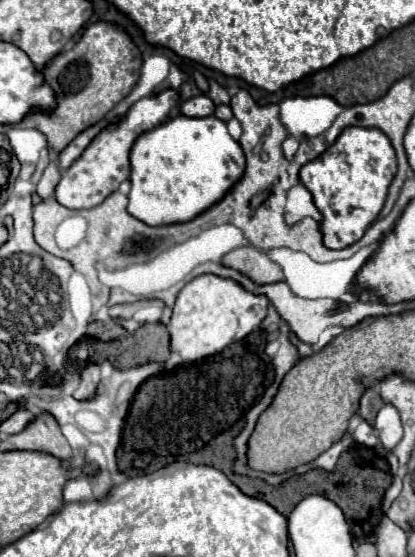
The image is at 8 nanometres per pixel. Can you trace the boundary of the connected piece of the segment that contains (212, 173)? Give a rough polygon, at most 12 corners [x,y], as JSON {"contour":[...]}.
{"contour":[[177,115],[131,149],[127,211],[193,219],[245,155],[215,115]]}

